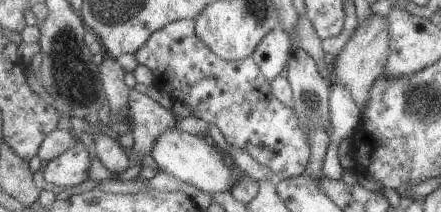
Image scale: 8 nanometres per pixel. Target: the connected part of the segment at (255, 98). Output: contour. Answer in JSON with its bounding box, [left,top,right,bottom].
[135,19,311,179]

